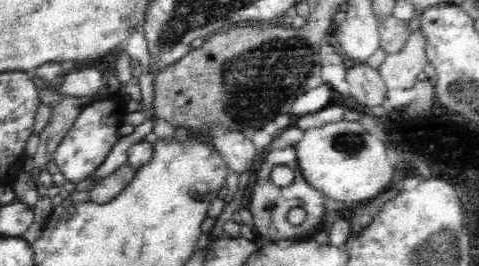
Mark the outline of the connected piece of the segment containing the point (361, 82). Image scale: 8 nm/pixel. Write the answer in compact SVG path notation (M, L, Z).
M359 65L354 69L347 70L345 79L349 84L349 95L354 97L355 103L366 106L382 106L386 99L386 86L378 70L368 65Z

